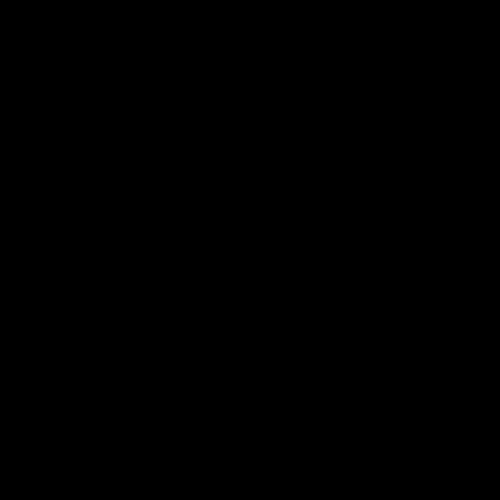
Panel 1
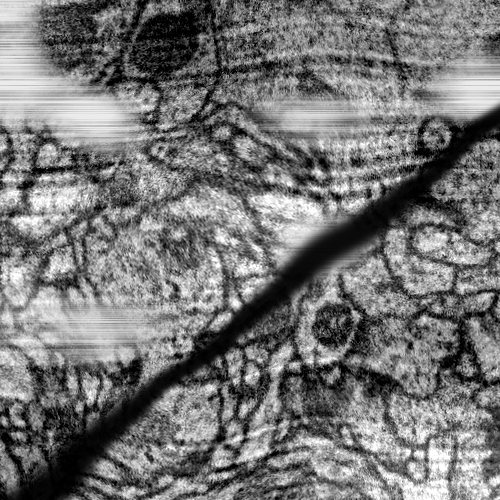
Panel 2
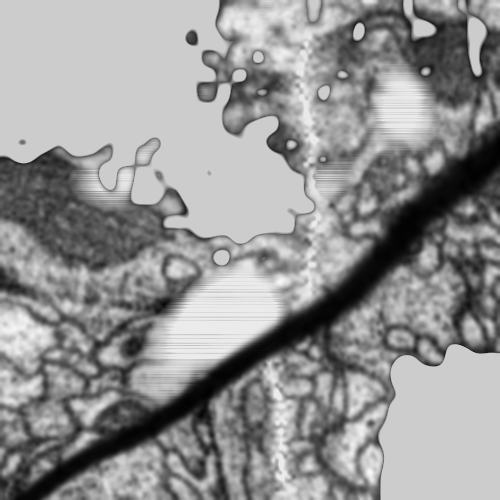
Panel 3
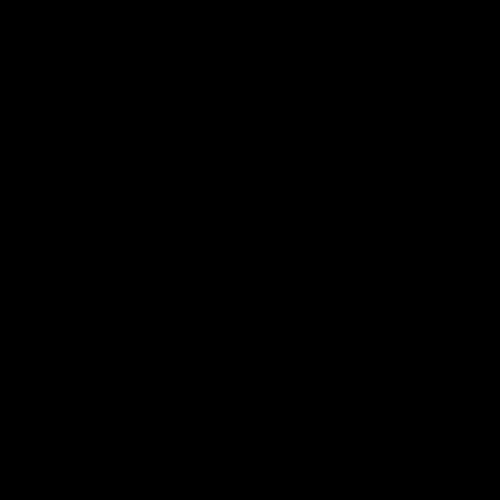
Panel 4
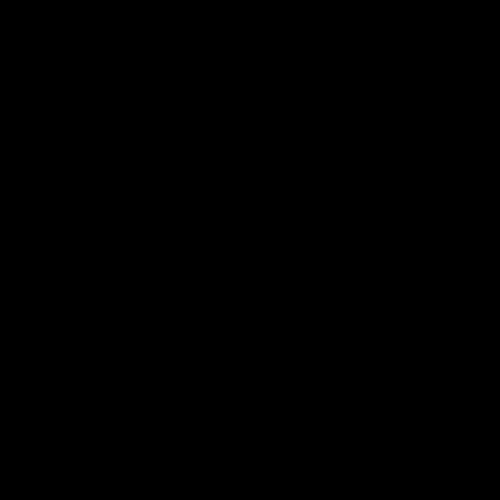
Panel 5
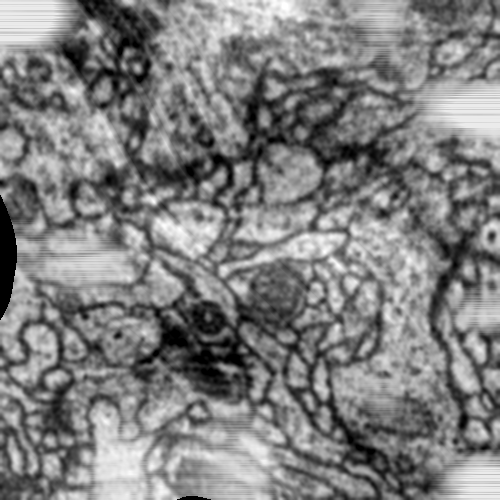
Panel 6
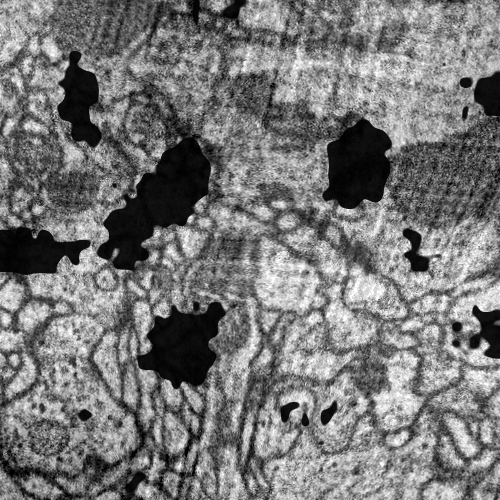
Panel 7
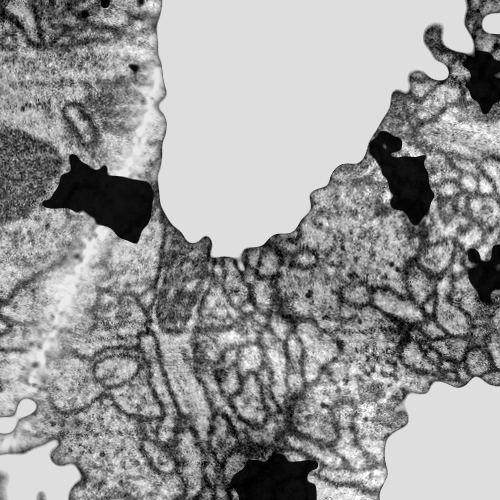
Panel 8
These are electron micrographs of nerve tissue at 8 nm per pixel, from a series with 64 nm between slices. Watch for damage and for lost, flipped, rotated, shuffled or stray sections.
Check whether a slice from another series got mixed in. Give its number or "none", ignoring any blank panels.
none

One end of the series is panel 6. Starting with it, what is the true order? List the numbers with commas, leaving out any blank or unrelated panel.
6, 2, 7, 8, 3

